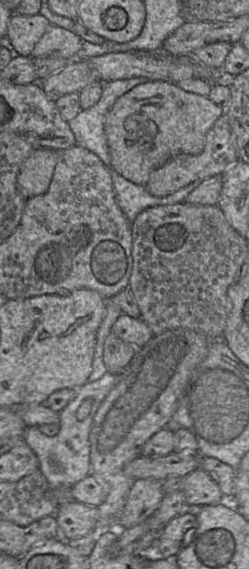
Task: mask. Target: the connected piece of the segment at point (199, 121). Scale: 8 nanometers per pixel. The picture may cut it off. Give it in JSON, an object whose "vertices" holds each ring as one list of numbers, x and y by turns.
{"vertices":[[148,81,119,97,108,111,104,132,113,169,127,180,145,186,150,174,179,154,198,155,206,135,225,113,208,97,186,92,167,81]]}

